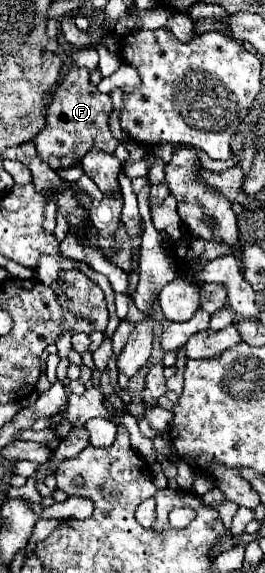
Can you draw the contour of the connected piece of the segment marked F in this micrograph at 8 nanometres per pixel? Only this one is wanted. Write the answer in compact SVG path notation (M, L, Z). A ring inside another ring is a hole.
M73 67L53 91L53 99L47 105L47 123L35 137L39 159L45 161L53 171L61 171L81 163L85 153L93 147L105 153L113 153L119 147L119 141L109 129L111 113L111 97L99 93L97 87L91 85L89 71L83 67Z

